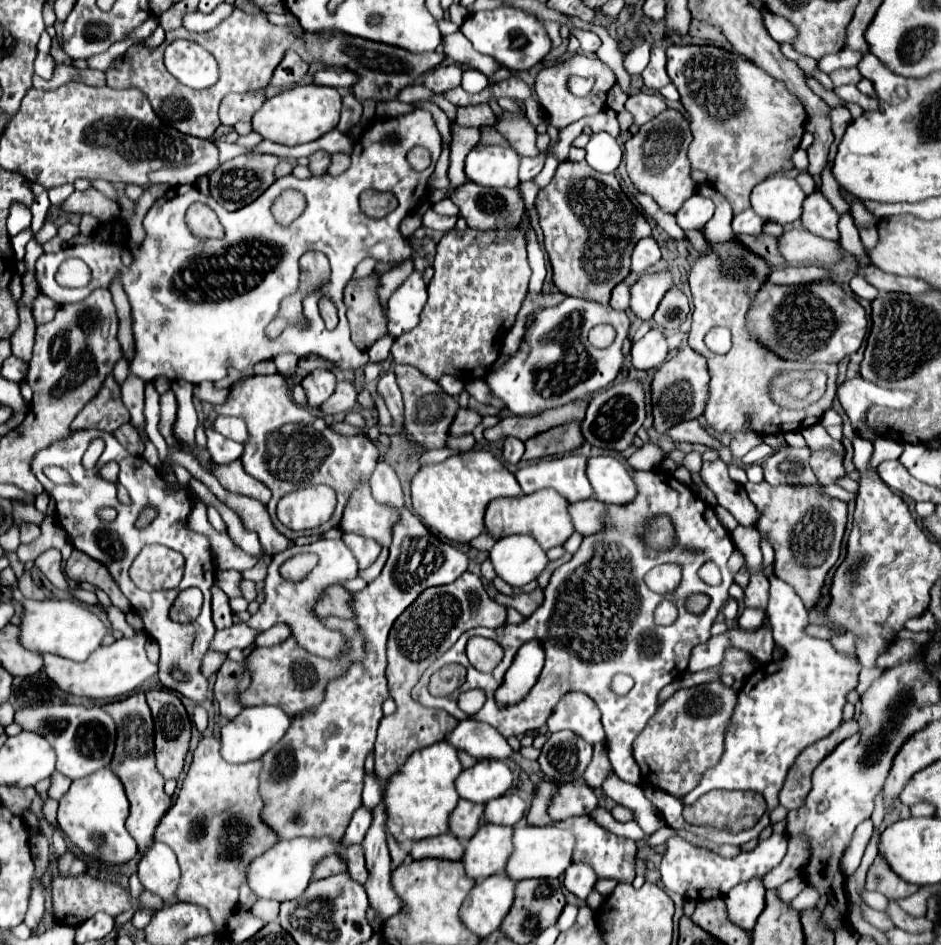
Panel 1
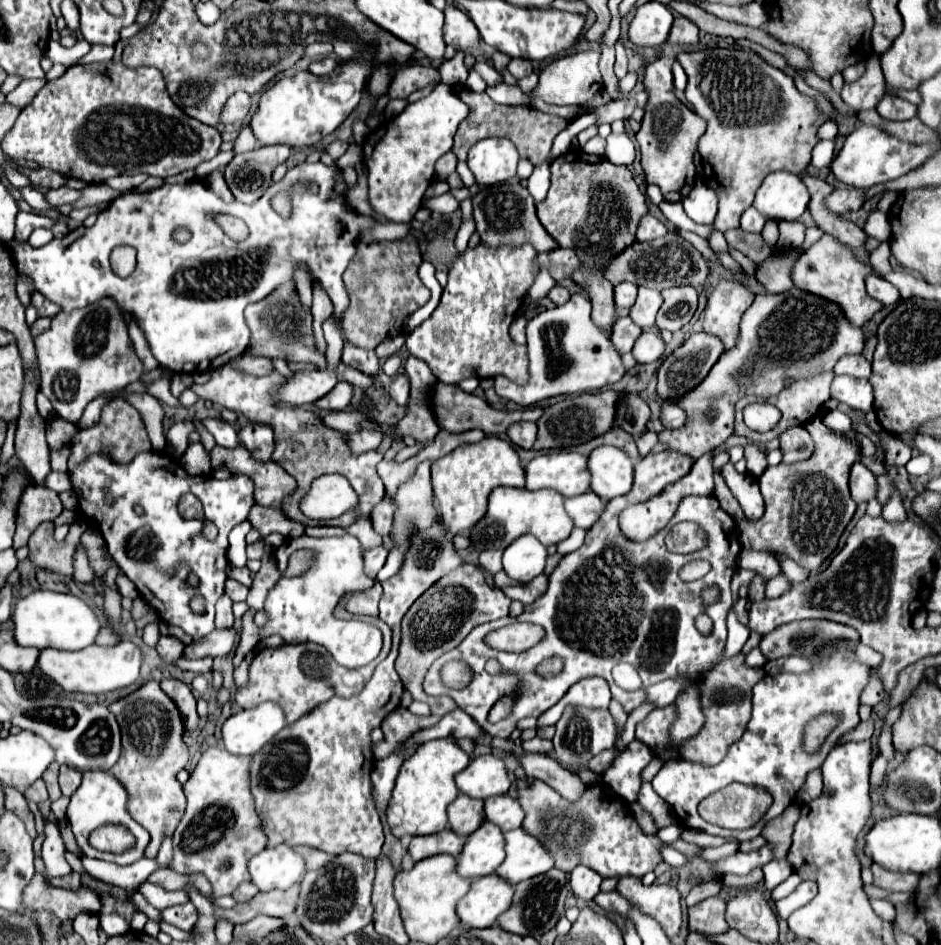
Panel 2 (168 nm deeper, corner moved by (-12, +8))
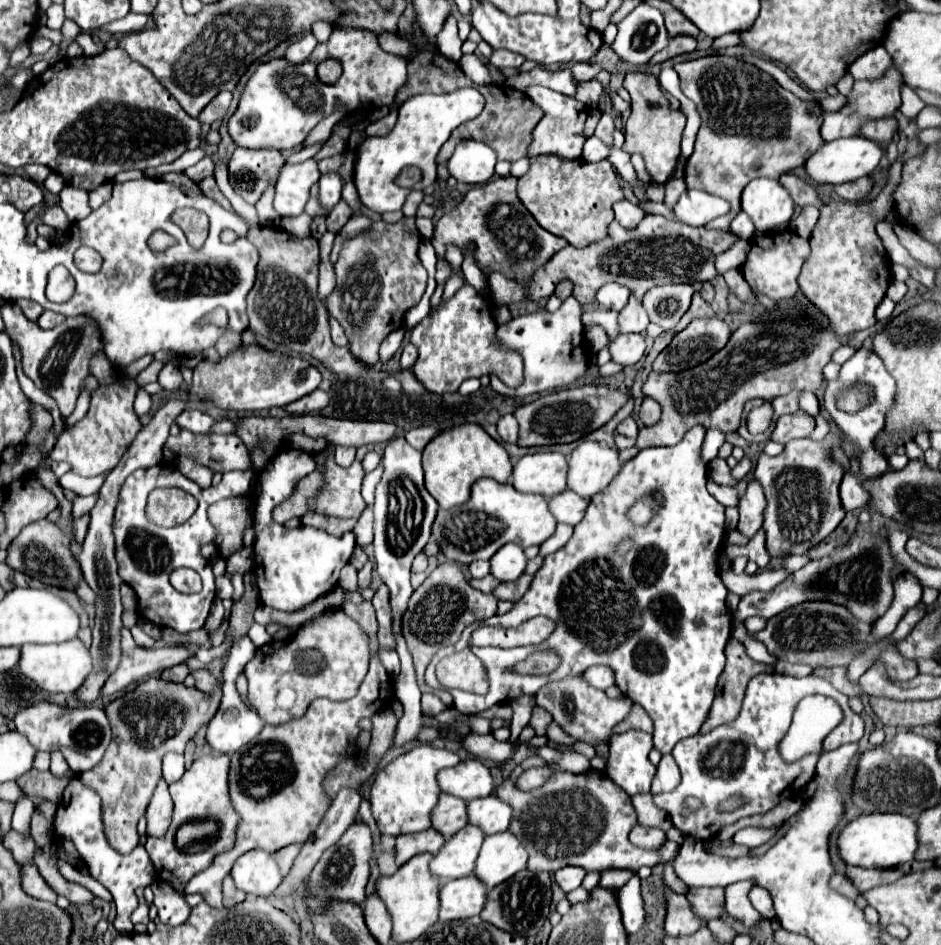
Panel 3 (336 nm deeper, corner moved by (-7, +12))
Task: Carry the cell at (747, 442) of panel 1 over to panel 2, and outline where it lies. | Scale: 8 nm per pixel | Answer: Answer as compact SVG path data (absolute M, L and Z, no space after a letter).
M747 443L745 445L745 459L747 459L747 471L751 475L755 475L755 477L759 477L767 469L765 453L755 443Z

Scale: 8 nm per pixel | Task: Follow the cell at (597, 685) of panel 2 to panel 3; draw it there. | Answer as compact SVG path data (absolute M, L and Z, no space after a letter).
M592 665L592 669L586 669L584 677L596 689L608 689L610 685L614 685L614 673L612 673L612 669L602 667L602 665L596 665L596 667Z

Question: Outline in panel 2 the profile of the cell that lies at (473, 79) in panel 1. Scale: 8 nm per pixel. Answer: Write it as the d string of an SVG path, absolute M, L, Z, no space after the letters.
M471 71L469 73L469 79L467 79L467 87L473 89L475 93L481 93L481 91L487 89L487 83L485 83L485 79L477 71Z

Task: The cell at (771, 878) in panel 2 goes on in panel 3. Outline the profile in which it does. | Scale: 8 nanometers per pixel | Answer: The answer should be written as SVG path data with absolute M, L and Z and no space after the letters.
M740 881L740 883L732 883L725 887L725 908L728 917L742 921L746 927L754 929L754 927L758 927L762 915L748 901L750 887L752 887L750 881Z

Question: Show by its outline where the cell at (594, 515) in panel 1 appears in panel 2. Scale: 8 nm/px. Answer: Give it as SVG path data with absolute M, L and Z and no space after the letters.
M593 491L565 499L565 511L575 521L575 527L581 529L591 529L601 519L603 509L605 509L605 501L597 497Z

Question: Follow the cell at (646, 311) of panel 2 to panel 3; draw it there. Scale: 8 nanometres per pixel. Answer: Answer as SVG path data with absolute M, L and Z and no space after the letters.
M630 297L628 305L618 315L618 331L620 333L644 333L648 325L648 315L644 311L644 305Z

